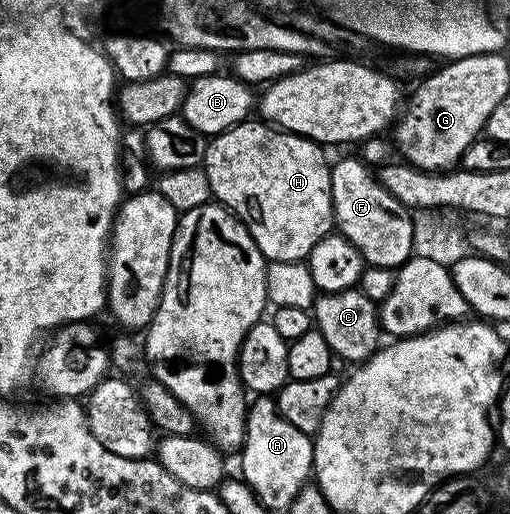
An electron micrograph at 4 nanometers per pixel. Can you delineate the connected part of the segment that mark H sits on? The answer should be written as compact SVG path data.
M249 119L209 140L202 170L209 181L211 196L248 228L264 258L269 262L303 262L314 243L334 229L332 171L324 153L325 150L309 137L285 133L260 119Z

